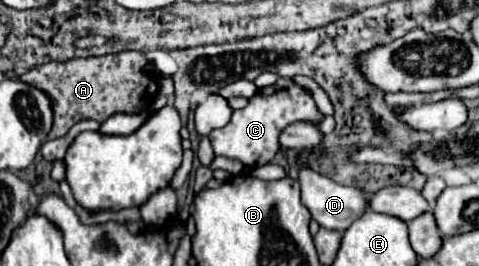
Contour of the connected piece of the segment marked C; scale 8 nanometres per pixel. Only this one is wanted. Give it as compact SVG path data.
M280 77L274 85L260 89L244 109L234 111L230 123L222 129L214 129L208 135L208 139L212 141L212 149L216 155L238 159L246 167L258 167L258 165L266 165L272 161L272 157L280 149L278 135L286 125L294 121L318 123L322 121L322 117L324 115L316 109L312 95L304 87L296 85L288 77Z

